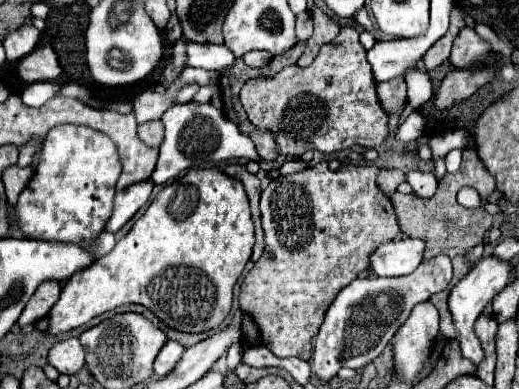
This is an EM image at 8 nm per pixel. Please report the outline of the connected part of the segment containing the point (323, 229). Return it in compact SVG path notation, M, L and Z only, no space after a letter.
M320 162L302 172L278 176L272 180L260 196L262 226L266 250L244 278L244 290L240 286L240 308L250 312L260 328L262 342L276 356L298 356L302 360L312 358L312 338L318 334L328 306L338 292L348 286L358 272L368 270L370 252L374 246L394 240L400 232L394 206L378 188L378 166L348 166L332 172L326 162Z

